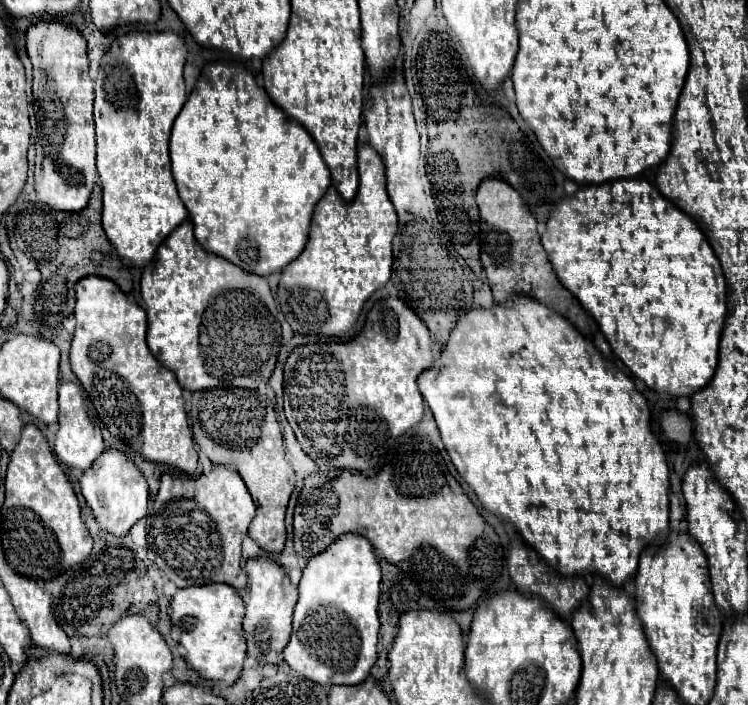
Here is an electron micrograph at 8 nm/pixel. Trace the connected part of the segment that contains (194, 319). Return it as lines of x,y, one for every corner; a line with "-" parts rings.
185,220
163,240
151,264
143,270
141,298
149,320
147,346
165,368
175,372
181,388
197,392
203,388
219,388
219,384
231,384
231,388
259,390
271,378
281,348
281,324
275,318
277,304
267,280
229,264
225,258
205,252
193,236
191,220

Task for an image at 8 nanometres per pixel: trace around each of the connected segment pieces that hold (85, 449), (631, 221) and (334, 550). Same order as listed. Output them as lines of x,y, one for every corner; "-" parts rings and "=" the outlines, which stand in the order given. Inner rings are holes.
63,382
59,386
59,432
55,438
55,454
61,464
69,468
79,468
87,470
101,454
103,454
103,438
101,438
101,428
91,422
85,400
83,400
83,390
77,384
=
627,178
627,180
613,180
607,184
599,184
599,186
581,186
577,190
577,194
573,196
565,196
555,210
551,212
551,220
547,222
547,228
541,236
541,243
547,258
559,278
559,282
577,296
577,300
583,304
583,308
595,318
595,322
599,324
601,332
605,334
613,354
631,370
633,376
641,378
649,388
653,388
655,392
663,394
663,396
693,396
695,392
703,390
717,368
719,356
719,336
721,336
721,328
725,322
725,314
727,314
727,306
725,306
725,278
721,272
721,264
715,256
715,252
711,250
709,242
705,240
703,232
697,228
697,224
693,220
689,220
677,206
673,206
667,198
661,196
661,192
651,186
647,180
643,178
=
341,536
325,552
313,556
305,566
299,582
299,600
293,612
293,634
283,650
289,668
321,686
325,684
355,686
367,680
369,670
377,660
377,634
379,634
377,604
381,594
379,590
381,579
382,571
375,550
363,536

